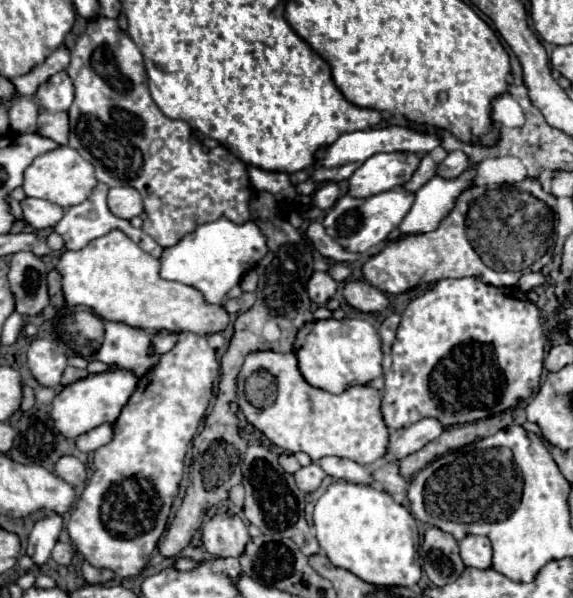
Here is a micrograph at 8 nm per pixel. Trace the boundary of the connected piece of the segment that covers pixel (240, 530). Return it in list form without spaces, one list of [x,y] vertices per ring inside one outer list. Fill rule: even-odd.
[[[215,514],[203,526],[203,544],[217,558],[239,558],[247,542],[249,532],[239,516]]]

